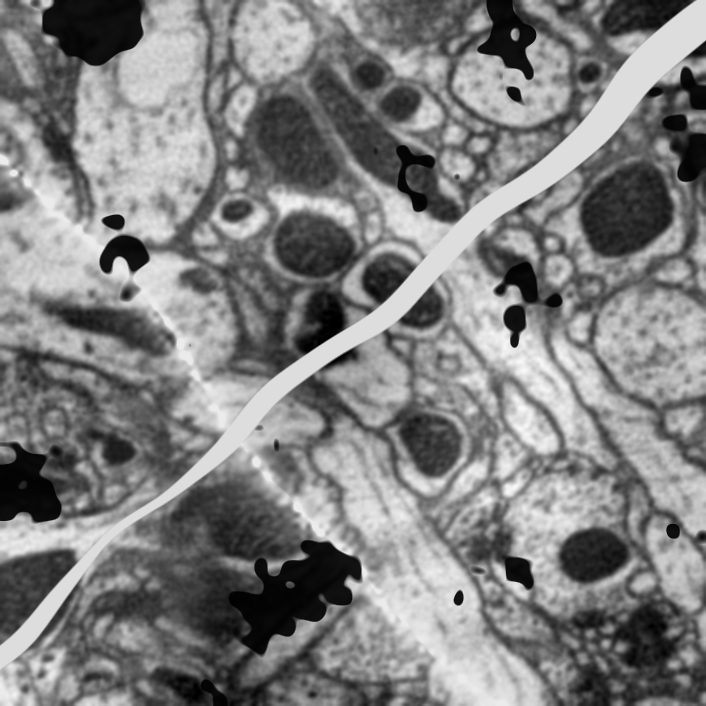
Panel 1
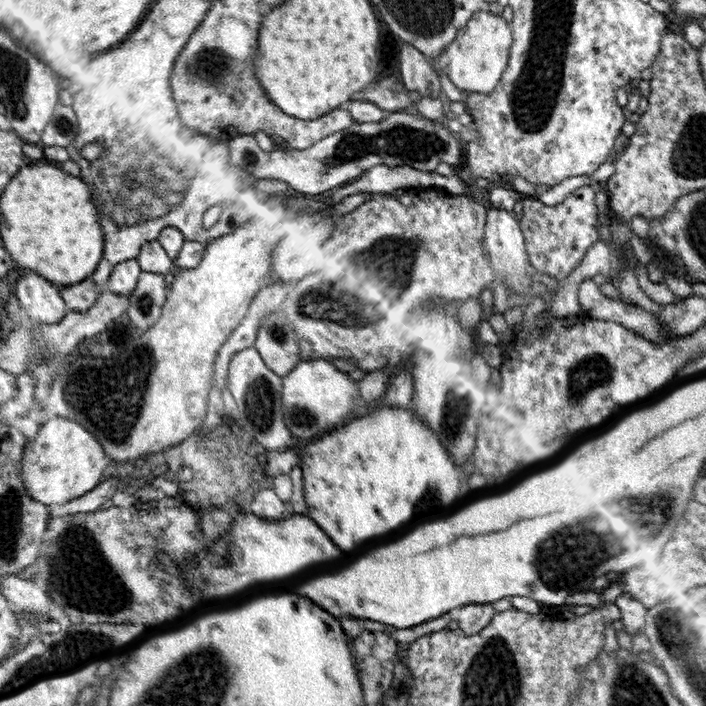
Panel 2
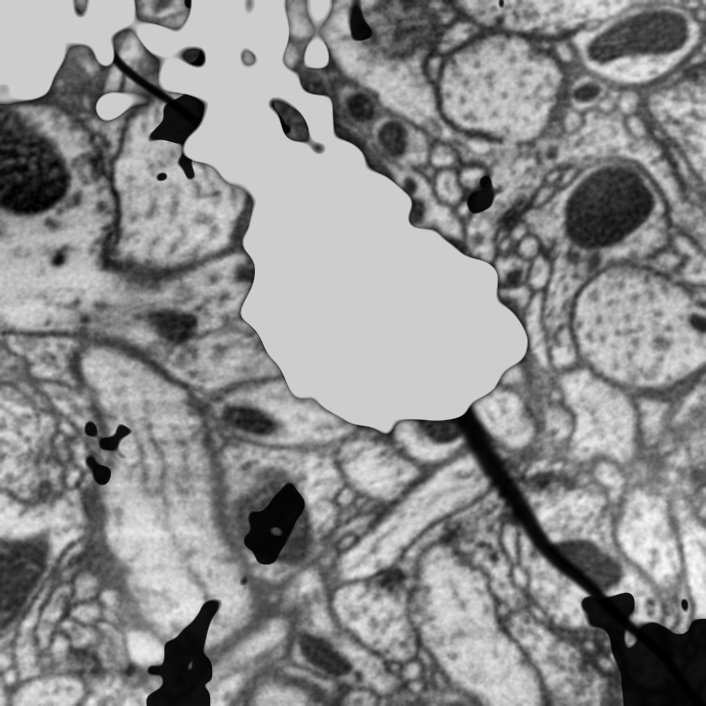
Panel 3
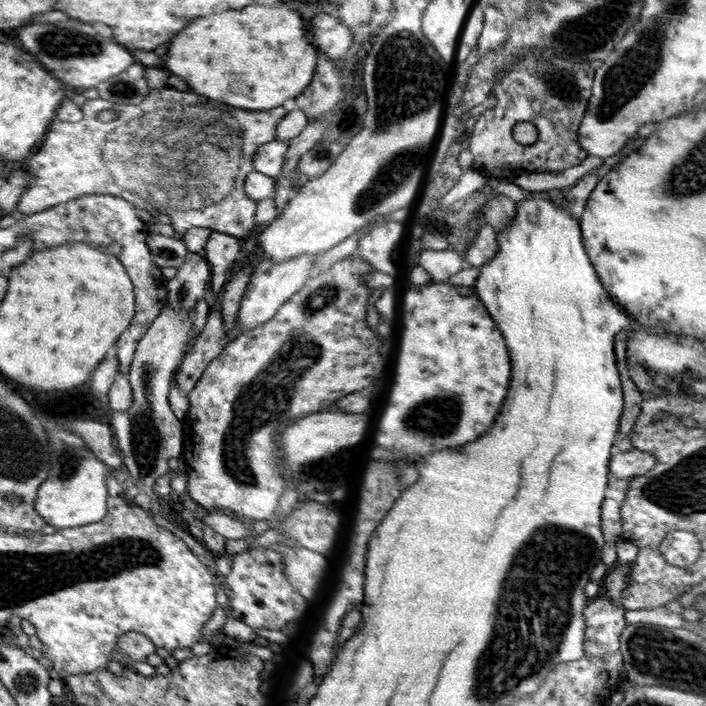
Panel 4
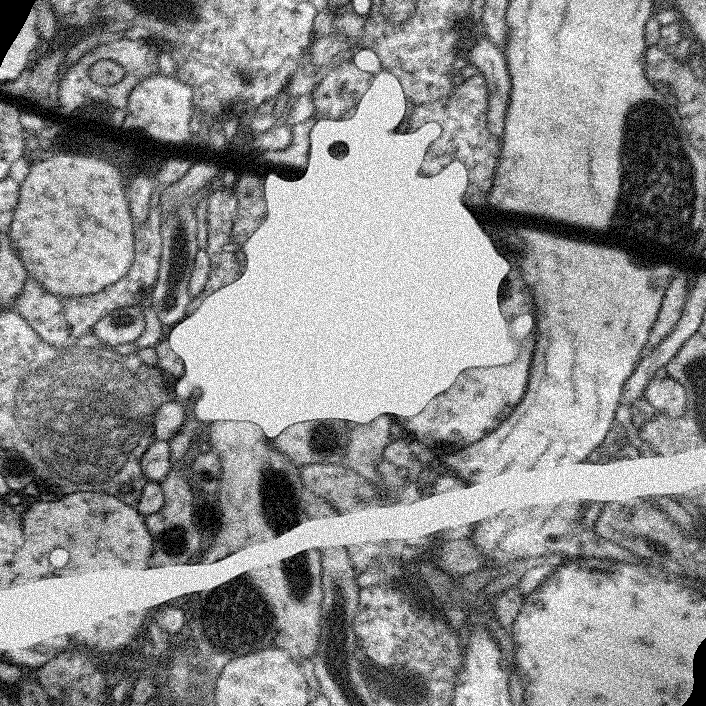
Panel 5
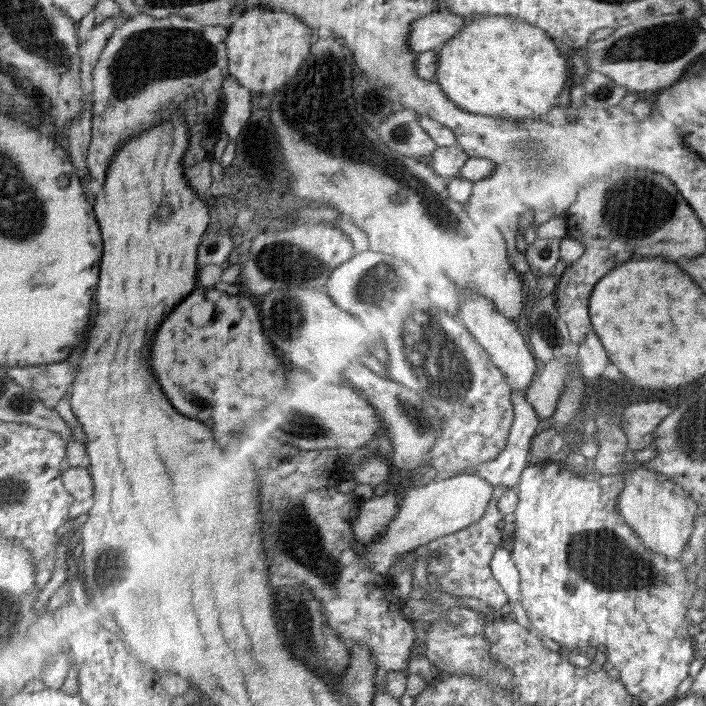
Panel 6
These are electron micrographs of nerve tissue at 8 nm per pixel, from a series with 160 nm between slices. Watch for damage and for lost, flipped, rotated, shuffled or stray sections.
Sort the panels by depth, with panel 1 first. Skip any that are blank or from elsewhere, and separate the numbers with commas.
1, 3, 6, 2, 4, 5

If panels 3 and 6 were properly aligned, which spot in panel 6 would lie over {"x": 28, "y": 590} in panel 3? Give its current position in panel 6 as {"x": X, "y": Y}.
{"x": 31, "y": 619}

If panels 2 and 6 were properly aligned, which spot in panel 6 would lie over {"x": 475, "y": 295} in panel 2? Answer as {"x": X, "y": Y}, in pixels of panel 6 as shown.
{"x": 422, "y": 471}

